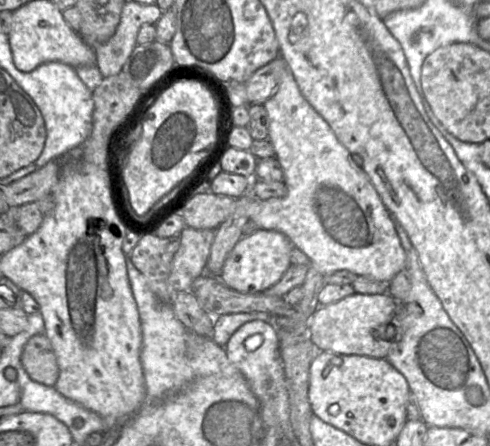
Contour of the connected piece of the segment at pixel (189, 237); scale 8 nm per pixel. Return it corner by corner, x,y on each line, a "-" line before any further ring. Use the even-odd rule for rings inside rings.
185,227
180,232
180,245
173,257
168,278
176,292
190,291
193,281
206,273
214,236
215,230
212,229

